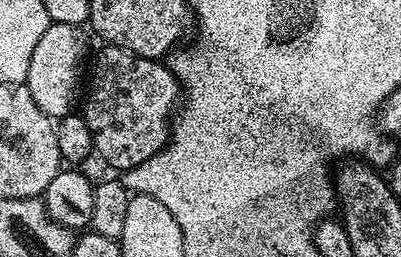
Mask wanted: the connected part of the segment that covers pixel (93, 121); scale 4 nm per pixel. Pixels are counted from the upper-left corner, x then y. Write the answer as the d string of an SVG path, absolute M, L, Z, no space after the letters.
M106 44L101 48L103 50L99 52L98 59L95 62L93 59L88 85L84 90L84 117L88 128L92 128L97 157L102 157L112 169L118 170L117 172L125 172L136 168L136 164L144 164L144 160L152 160L152 156L159 154L170 141L172 115L180 102L180 87L169 65L161 61L137 58L132 52L119 46Z

